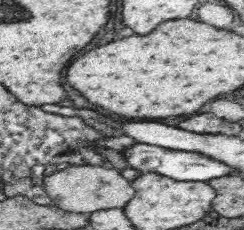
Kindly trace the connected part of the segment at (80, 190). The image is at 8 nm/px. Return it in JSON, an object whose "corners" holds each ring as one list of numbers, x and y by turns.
{"corners":[[69,166,51,173,44,179,44,187,53,202,72,213,87,214,107,208,123,208,135,194,132,182,110,166]]}

